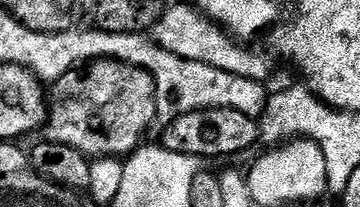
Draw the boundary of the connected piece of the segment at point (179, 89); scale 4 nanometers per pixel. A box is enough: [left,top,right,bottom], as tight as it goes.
[144,47,270,126]

